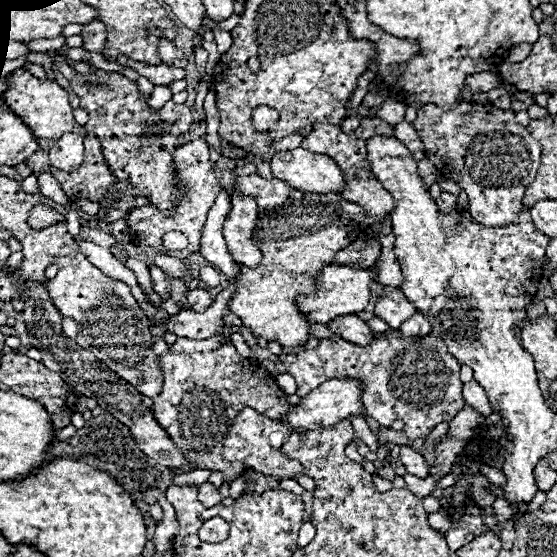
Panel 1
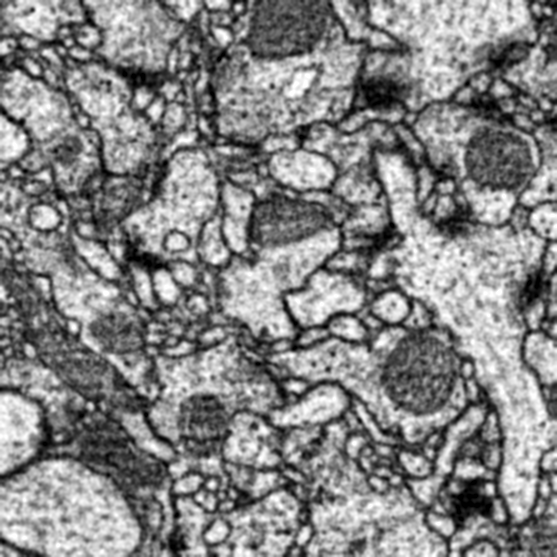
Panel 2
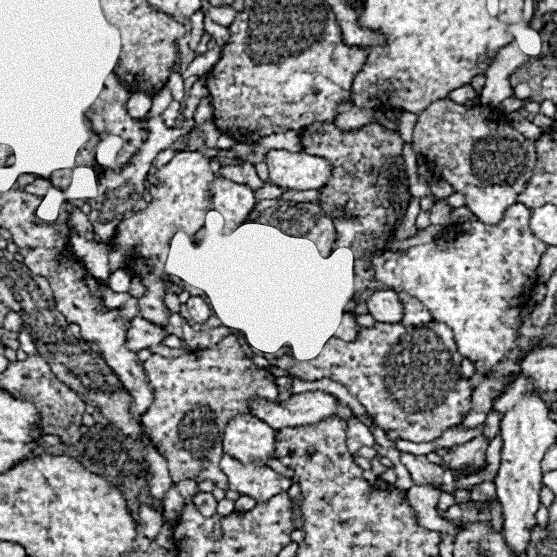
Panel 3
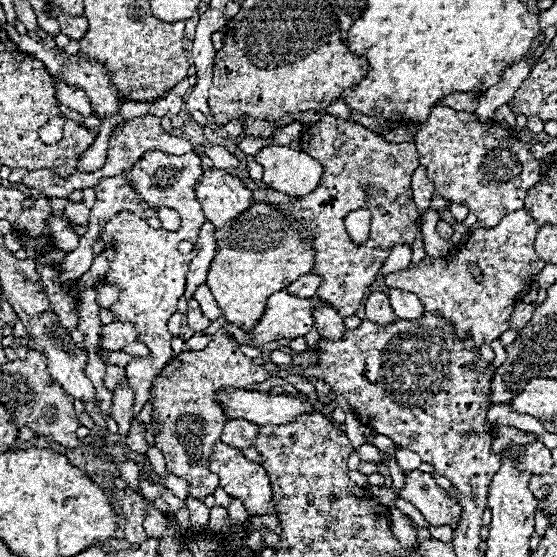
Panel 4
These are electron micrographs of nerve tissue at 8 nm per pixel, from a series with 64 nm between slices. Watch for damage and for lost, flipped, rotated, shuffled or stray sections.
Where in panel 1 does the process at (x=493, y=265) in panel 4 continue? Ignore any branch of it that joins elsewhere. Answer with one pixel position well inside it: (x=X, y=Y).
(x=473, y=281)

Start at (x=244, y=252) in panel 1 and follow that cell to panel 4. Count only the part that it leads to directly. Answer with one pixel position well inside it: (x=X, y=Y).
(x=223, y=196)

